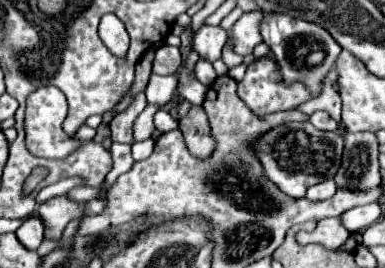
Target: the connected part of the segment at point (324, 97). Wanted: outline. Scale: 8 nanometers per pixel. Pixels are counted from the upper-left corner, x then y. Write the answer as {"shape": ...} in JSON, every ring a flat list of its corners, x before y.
{"shape":[[333,68,324,80,324,91,322,91,322,95,316,97,316,99,310,99,310,101,306,101,306,103,302,103,302,105,298,107,298,111,302,111,304,115,312,115,316,109,324,109,324,111,328,111,334,119,340,121,340,95,338,95,338,91,332,87,331,82,332,79,337,78,337,71]]}

